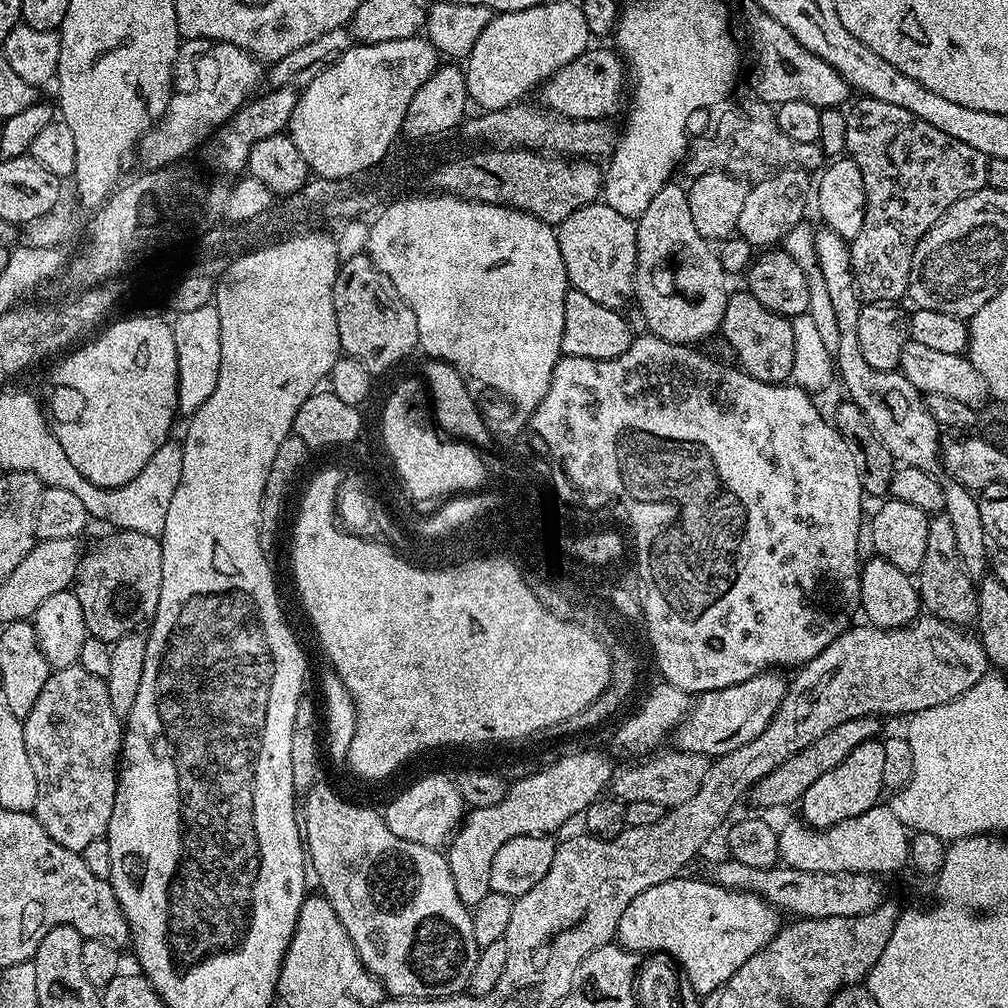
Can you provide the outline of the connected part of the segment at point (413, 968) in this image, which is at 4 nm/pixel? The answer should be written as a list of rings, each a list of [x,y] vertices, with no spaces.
[[[317,782],[302,800],[302,836],[306,841],[306,856],[310,861],[310,868],[316,871],[316,880],[320,883],[319,891],[327,896],[334,906],[334,914],[342,922],[346,934],[354,942],[358,950],[360,960],[364,968],[371,976],[376,977],[384,986],[385,993],[389,997],[402,1000],[441,1000],[444,996],[458,996],[467,989],[470,982],[470,974],[474,974],[474,962],[478,962],[478,954],[481,948],[474,938],[474,922],[469,905],[462,902],[462,898],[456,889],[454,874],[448,865],[448,857],[443,851],[426,846],[418,846],[418,842],[406,842],[406,838],[398,838],[390,826],[386,826],[383,815],[364,804],[351,804],[343,800],[330,785],[325,782]]]

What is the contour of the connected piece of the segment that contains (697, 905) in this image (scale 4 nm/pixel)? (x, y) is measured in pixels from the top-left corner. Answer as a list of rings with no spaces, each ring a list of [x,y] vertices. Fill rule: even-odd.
[[[667,880],[650,890],[642,890],[626,906],[618,922],[619,943],[637,954],[672,957],[683,979],[697,997],[710,995],[736,973],[746,958],[754,958],[782,927],[777,909],[753,892],[723,888],[708,880]],[[685,976],[685,977],[684,977]]]

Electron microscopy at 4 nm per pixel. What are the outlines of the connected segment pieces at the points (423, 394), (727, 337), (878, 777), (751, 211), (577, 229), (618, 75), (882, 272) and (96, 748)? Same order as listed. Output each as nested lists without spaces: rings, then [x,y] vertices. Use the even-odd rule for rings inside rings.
[[[419,379],[402,381],[389,394],[384,409],[378,413],[378,420],[384,423],[386,443],[392,448],[394,466],[400,468],[402,482],[407,482],[408,489],[416,492],[417,498],[439,498],[440,492],[456,492],[480,484],[480,473],[486,469],[486,463],[480,457],[483,455],[461,439],[443,440],[439,436],[441,433],[433,419],[428,389]]]
[[[746,290],[733,291],[726,302],[726,314],[722,314],[719,335],[736,355],[735,363],[745,372],[749,372],[758,382],[783,384],[791,381],[794,370],[794,330],[789,317],[774,314],[766,310],[754,294]]]
[[[879,739],[862,742],[862,746],[854,746],[834,770],[822,774],[810,790],[798,802],[798,809],[803,823],[810,828],[833,828],[838,822],[846,822],[846,818],[858,818],[858,814],[866,814],[875,804],[881,803],[880,791],[884,788],[886,768],[885,751]]]
[[[784,168],[781,172],[774,172],[771,176],[766,176],[762,180],[757,180],[749,187],[746,194],[746,202],[742,206],[742,214],[738,214],[736,232],[746,242],[752,244],[753,249],[764,250],[769,246],[776,246],[784,239],[784,235],[795,224],[801,223],[805,219],[804,207],[810,204],[810,176],[803,168]]]
[[[597,202],[574,210],[570,218],[555,225],[555,230],[569,285],[594,302],[602,302],[602,306],[623,309],[623,304],[633,299],[636,290],[636,220],[631,216],[618,214],[618,210],[614,210],[609,204]]]
[[[589,47],[574,62],[562,66],[545,80],[538,89],[539,103],[549,112],[557,112],[571,120],[604,120],[620,108],[620,99],[626,96],[626,65],[611,47]]]
[[[860,96],[857,104],[848,112],[844,120],[844,144],[848,147],[847,155],[856,163],[858,170],[862,170],[862,182],[866,186],[866,218],[862,230],[858,230],[858,238],[850,241],[850,258],[852,259],[852,273],[856,279],[856,291],[860,293],[860,299],[864,302],[900,302],[908,294],[908,279],[910,278],[910,266],[916,244],[930,231],[935,224],[962,198],[966,198],[971,192],[981,192],[988,183],[988,162],[986,154],[982,150],[974,150],[974,146],[966,146],[966,142],[958,142],[958,138],[950,138],[950,134],[942,134],[938,126],[930,126],[930,122],[922,122],[918,114],[910,114],[910,110],[902,110],[902,106],[893,106],[891,102],[882,102],[878,98]]]
[[[78,662],[55,669],[46,686],[42,686],[42,694],[38,694],[34,710],[30,710],[23,721],[26,754],[30,758],[30,767],[34,769],[34,778],[38,778],[38,802],[34,814],[38,822],[42,822],[42,830],[46,830],[58,846],[83,853],[90,842],[98,842],[108,835],[110,814],[114,814],[118,765],[122,760],[124,728],[121,717],[110,704],[107,679],[90,674],[90,670]]]

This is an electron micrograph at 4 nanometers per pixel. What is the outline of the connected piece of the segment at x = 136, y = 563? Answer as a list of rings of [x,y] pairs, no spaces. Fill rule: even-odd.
[[[119,530],[111,533],[109,540],[104,540],[93,552],[85,551],[80,561],[78,579],[74,585],[74,593],[82,606],[85,615],[85,625],[89,636],[97,636],[105,642],[115,642],[126,634],[137,631],[140,623],[151,621],[156,612],[160,587],[162,586],[162,546],[159,539],[150,534],[137,532],[122,532]]]

